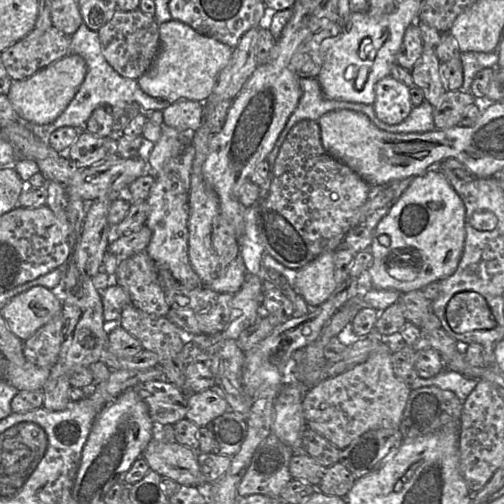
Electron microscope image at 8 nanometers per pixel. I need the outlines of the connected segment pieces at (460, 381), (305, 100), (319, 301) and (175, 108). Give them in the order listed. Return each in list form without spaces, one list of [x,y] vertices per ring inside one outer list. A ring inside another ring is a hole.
[[[444,368],[431,378],[418,377],[409,387],[411,390],[414,390],[422,387],[436,386],[444,390],[450,390],[464,403],[477,384],[478,380],[464,377],[457,372]]]
[[[299,77],[299,84],[302,90],[302,95],[298,105],[290,115],[284,129],[274,145],[274,148],[267,156],[271,171],[269,171],[265,182],[262,185],[258,185],[260,187],[259,200],[264,200],[268,195],[270,184],[273,179],[274,162],[276,161],[279,150],[287,134],[296,123],[304,119],[318,121],[322,115],[329,111],[343,110],[347,108],[354,108],[367,113],[375,112],[373,105],[370,104],[353,103],[327,98],[323,94],[320,84],[316,78]]]
[[[335,251],[325,252],[297,270],[294,290],[310,308],[321,306],[338,286],[334,279],[334,254]]]
[[[181,100],[170,104],[162,111],[163,123],[183,134],[195,132],[203,121],[204,104]]]

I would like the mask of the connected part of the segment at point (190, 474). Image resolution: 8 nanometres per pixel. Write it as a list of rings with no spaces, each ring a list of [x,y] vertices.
[[[152,438],[143,451],[151,471],[185,486],[207,486],[198,463],[198,451],[177,442]]]

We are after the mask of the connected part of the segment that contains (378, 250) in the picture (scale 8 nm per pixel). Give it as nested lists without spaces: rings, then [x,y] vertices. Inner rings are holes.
[[[426,171],[424,174],[416,176],[413,178],[412,182],[408,188],[402,193],[396,204],[390,209],[387,215],[385,215],[380,222],[377,224],[375,230],[373,231],[373,239],[370,246],[370,252],[372,254],[372,263],[368,267],[368,272],[371,277],[372,288],[374,289],[393,289],[400,291],[401,293],[407,293],[414,290],[422,290],[424,286],[431,282],[440,281],[455,272],[459,261],[462,257],[464,243],[465,243],[465,205],[457,194],[457,192],[452,188],[452,186],[447,181],[444,174],[440,171]],[[381,235],[388,235],[390,237],[390,244],[383,246],[379,242],[379,237]]]

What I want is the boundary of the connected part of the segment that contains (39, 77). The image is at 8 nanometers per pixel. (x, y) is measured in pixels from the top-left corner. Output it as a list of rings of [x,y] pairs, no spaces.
[[[67,54],[53,64],[23,80],[13,80],[7,97],[18,115],[27,124],[49,124],[69,105],[87,72],[85,60],[77,54]]]

